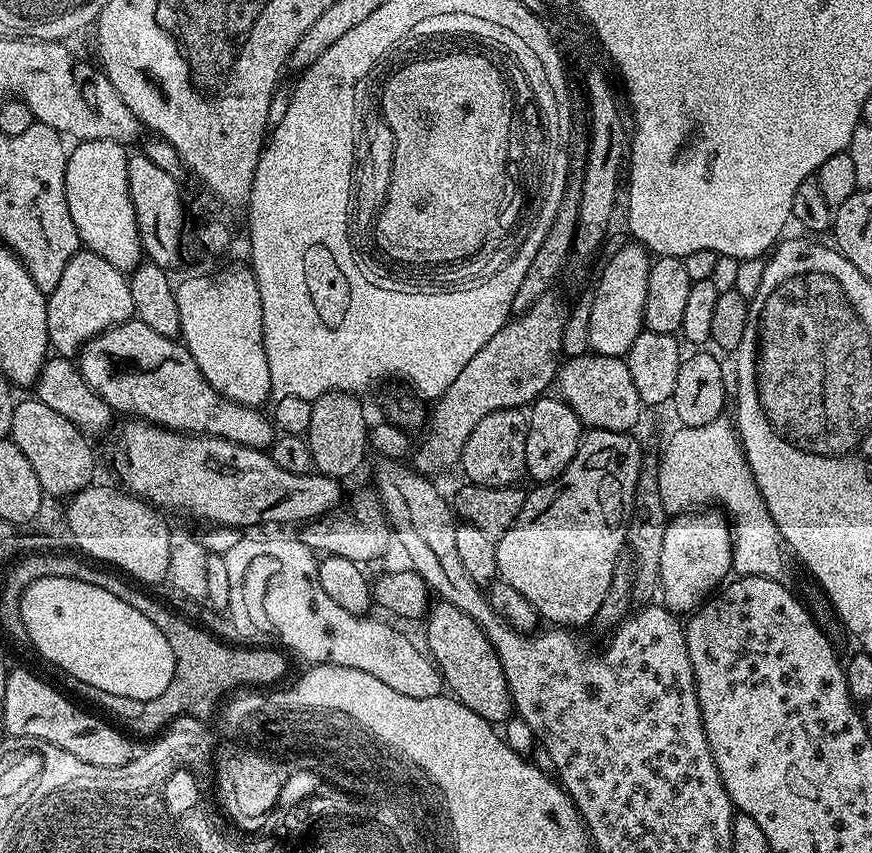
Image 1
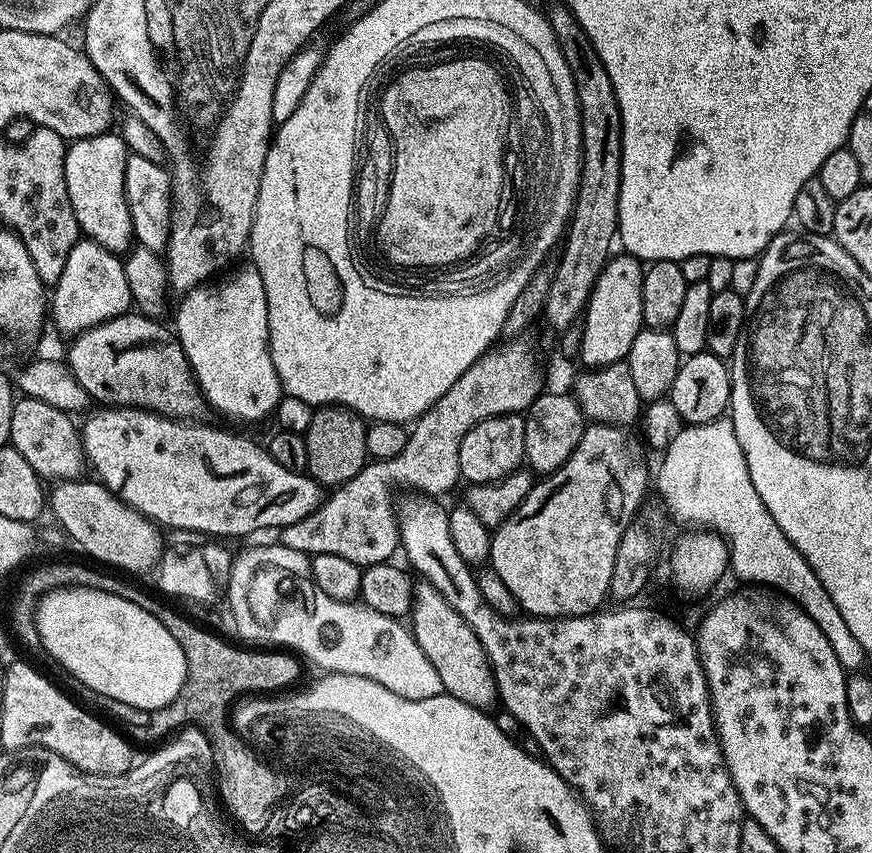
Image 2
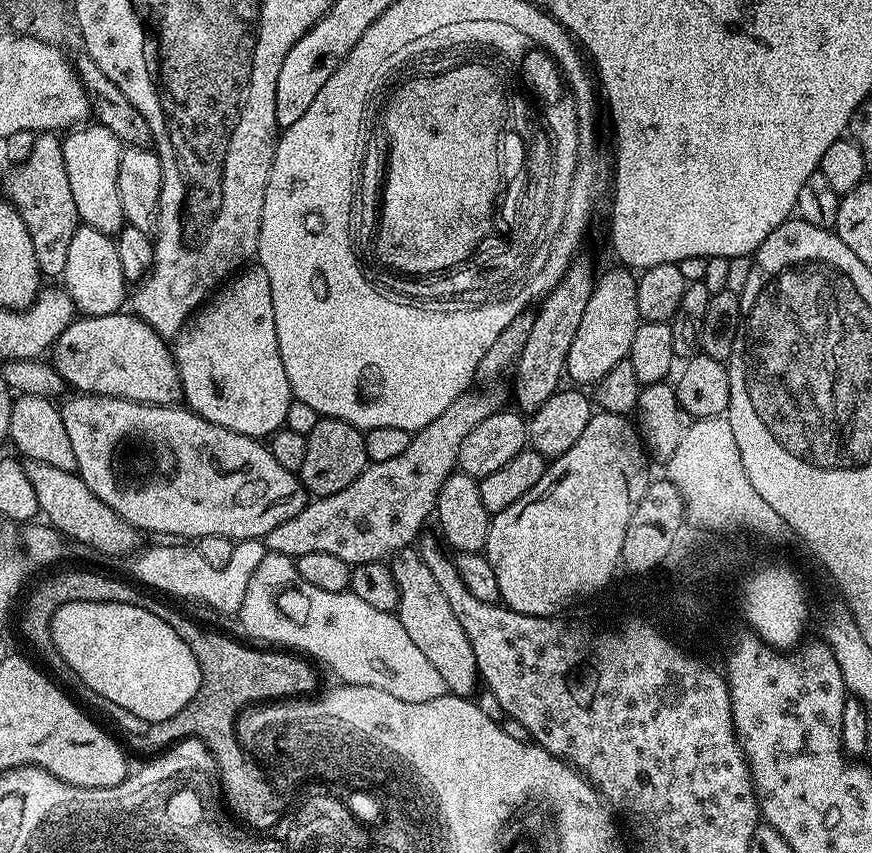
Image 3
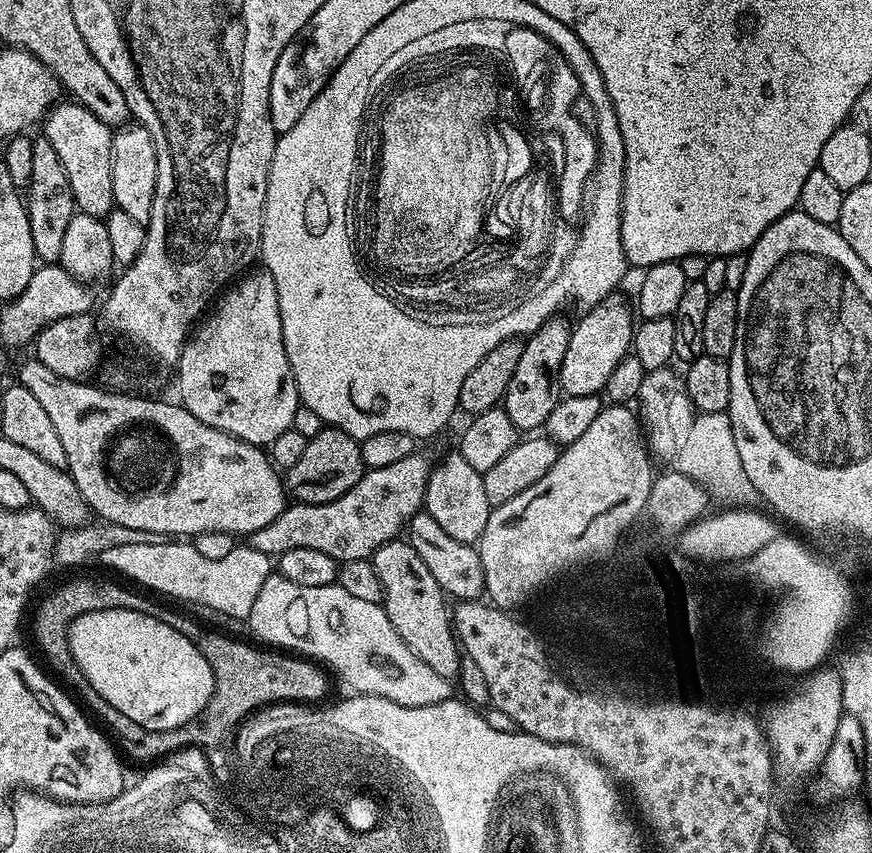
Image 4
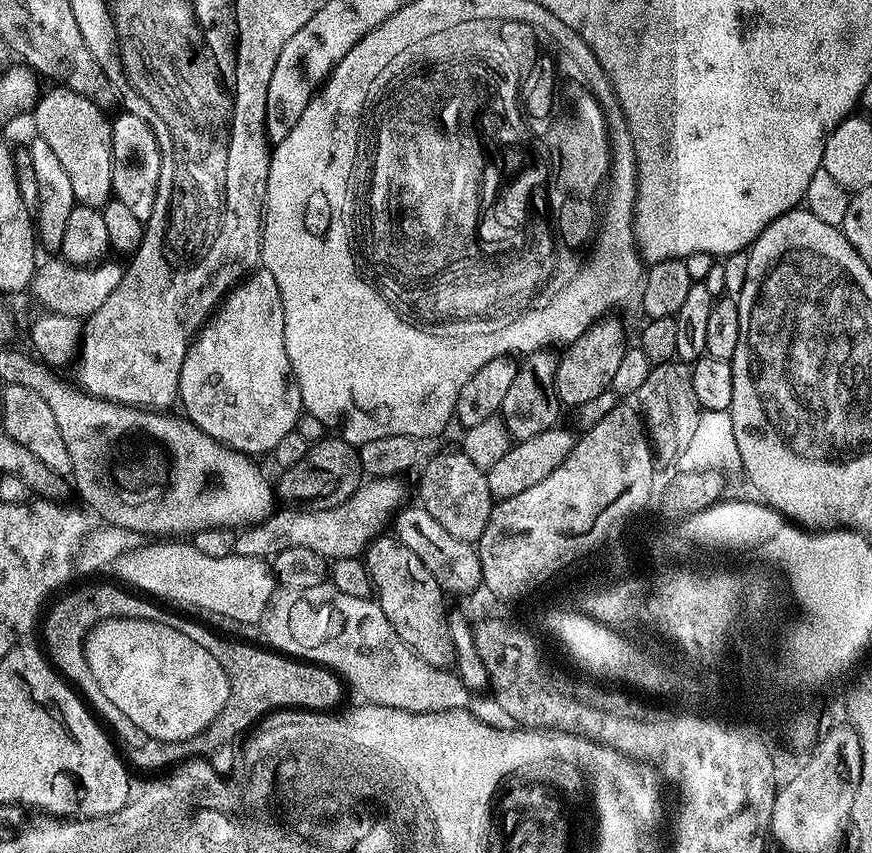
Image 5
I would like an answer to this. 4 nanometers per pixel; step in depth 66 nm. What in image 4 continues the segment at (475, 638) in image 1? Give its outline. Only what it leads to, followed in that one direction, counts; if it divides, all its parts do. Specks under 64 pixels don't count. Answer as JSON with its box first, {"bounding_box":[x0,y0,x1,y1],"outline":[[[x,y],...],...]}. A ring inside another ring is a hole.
{"bounding_box":[370,538,462,681],"outline":[[[397,538],[383,544],[370,559],[374,574],[378,574],[378,582],[382,582],[384,613],[390,618],[394,630],[398,630],[402,642],[406,642],[406,646],[410,646],[430,670],[455,681],[460,674],[462,648],[450,615],[450,604],[434,574],[426,570],[426,562],[418,558],[418,550],[414,550],[407,539]]]}

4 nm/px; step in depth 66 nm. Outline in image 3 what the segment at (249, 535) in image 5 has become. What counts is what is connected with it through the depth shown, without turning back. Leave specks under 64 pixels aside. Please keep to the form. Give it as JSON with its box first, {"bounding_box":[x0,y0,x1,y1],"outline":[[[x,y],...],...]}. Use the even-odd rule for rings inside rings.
{"bounding_box":[263,386,505,565],"outline":[[[496,386],[480,391],[484,392],[463,392],[457,400],[450,402],[430,426],[413,435],[410,446],[406,446],[398,458],[369,463],[364,473],[354,478],[346,490],[313,499],[305,503],[294,518],[278,522],[278,526],[263,537],[267,551],[293,558],[311,553],[332,554],[353,565],[383,561],[401,548],[409,547],[419,534],[424,519],[433,515],[442,482],[457,471],[456,459],[462,438],[466,438],[482,418],[490,418],[490,414],[505,407],[504,396]]]}

